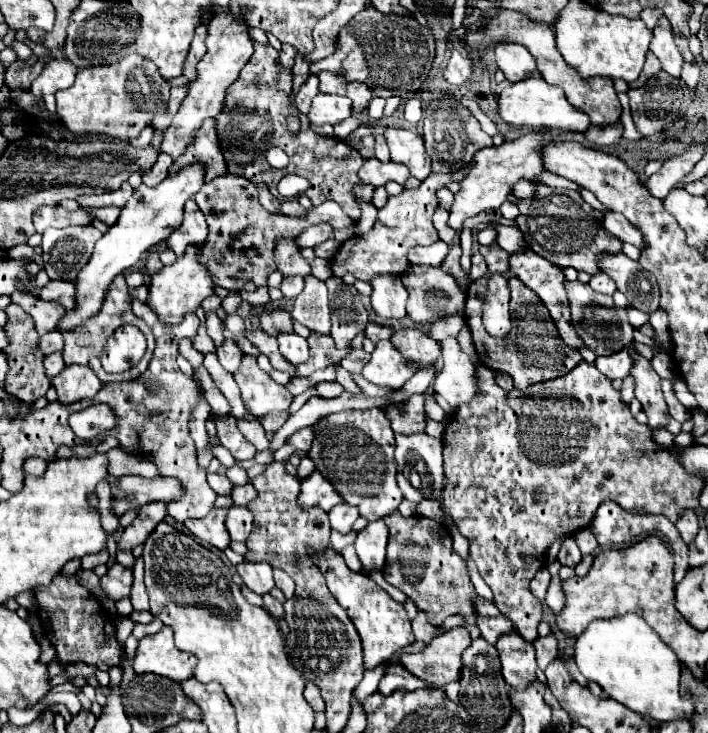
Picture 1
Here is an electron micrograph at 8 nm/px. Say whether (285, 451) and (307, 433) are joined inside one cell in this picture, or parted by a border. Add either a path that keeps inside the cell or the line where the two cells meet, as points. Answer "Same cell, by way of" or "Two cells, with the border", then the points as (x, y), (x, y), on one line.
Two cells, with the border (286, 443), (295, 447), (296, 449), (308, 451)

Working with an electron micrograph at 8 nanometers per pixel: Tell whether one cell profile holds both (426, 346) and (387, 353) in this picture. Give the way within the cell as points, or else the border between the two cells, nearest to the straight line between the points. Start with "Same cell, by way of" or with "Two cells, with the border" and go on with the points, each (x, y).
Two cells, with the border (390, 339), (395, 348), (398, 348), (399, 352), (402, 352), (403, 356), (406, 356), (410, 361), (415, 361), (420, 369)

